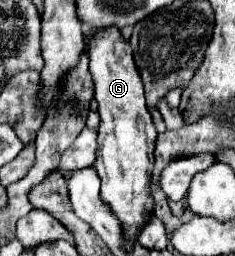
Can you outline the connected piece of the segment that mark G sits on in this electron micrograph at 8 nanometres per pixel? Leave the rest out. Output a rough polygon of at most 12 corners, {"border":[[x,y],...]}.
{"border":[[93,32],[101,198],[135,238],[157,130],[131,46]]}

